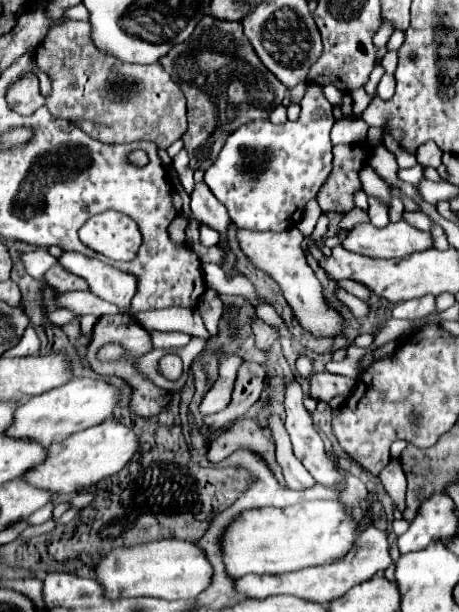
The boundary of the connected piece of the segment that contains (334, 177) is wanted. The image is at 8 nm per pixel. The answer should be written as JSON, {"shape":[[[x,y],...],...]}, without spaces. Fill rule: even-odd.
{"shape":[[[347,144],[333,146],[333,170],[317,194],[321,210],[345,214],[355,208],[353,196],[361,190],[359,172],[371,158],[371,146]]]}

